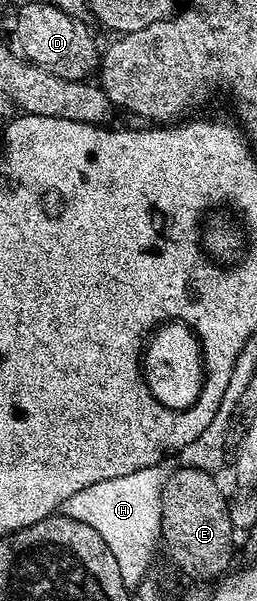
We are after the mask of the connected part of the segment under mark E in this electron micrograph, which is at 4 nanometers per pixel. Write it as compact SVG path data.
M179 466L178 471L170 471L166 476L166 487L162 491L162 533L160 543L166 546L170 559L187 575L190 581L214 579L225 576L231 570L230 558L234 555L236 530L230 520L230 506L218 488L215 476L209 471Z

